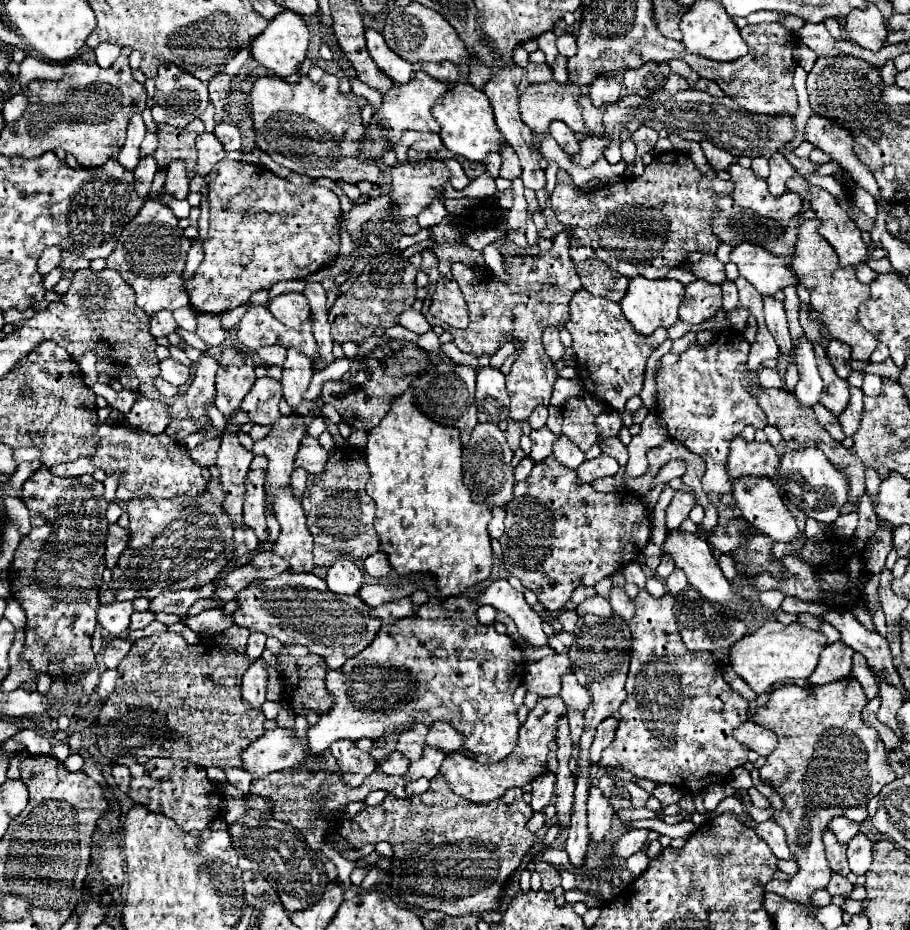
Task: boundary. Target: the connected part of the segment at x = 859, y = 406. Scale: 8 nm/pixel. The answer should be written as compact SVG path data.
M851 386L851 400L847 404L847 408L843 410L843 414L838 416L839 424L841 428L845 430L845 434L851 438L857 428L859 428L859 422L861 422L861 414L863 414L863 392L861 388L855 388Z

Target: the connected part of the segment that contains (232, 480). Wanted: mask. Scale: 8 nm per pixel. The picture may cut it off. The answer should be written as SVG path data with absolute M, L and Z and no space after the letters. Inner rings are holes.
M229 424L227 426L227 434L221 440L221 448L217 452L217 470L219 470L219 482L223 486L225 492L225 514L231 518L231 522L243 524L243 480L245 480L245 472L249 470L249 464L253 460L253 452L245 450L235 432L239 432L237 426Z

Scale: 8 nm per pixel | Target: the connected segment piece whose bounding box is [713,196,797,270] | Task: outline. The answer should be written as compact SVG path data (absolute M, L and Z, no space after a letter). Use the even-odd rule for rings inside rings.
M723 196L717 198L717 206L719 206L719 216L717 220L713 220L713 234L721 240L727 242L731 246L737 246L741 242L751 242L757 246L765 246L769 248L769 252L773 252L773 256L781 256L785 258L785 262L789 264L791 270L791 260L793 260L793 244L797 240L797 228L783 228L781 224L777 224L775 220L769 218L761 218L757 216L753 210L745 210L737 204L733 204L731 196Z

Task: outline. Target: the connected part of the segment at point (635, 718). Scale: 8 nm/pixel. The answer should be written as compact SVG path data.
M639 562L627 564L623 568L623 576L627 582L633 582L639 588L639 596L635 598L637 614L629 622L631 628L631 668L627 676L627 700L621 706L621 720L617 728L617 736L611 746L601 754L597 762L599 768L623 768L629 770L637 778L653 780L655 784L671 784L677 788L687 788L691 792L699 792L709 784L723 782L731 770L743 766L747 762L749 748L733 740L733 730L747 722L747 700L743 700L725 680L719 662L711 652L689 652L675 624L671 594L663 598L653 598L645 590L647 576Z

